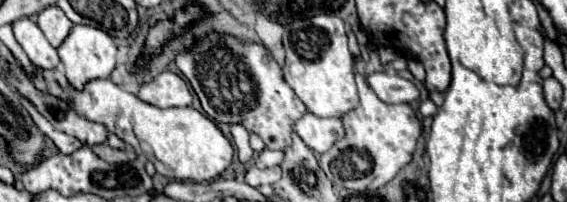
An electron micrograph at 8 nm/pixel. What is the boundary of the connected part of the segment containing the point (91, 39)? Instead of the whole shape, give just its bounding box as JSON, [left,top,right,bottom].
[58,25,116,89]

